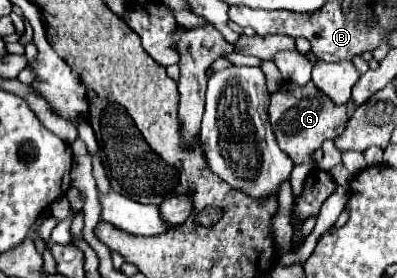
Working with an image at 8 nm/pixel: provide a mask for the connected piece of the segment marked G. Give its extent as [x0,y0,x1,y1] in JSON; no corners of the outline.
[269,82,347,164]

